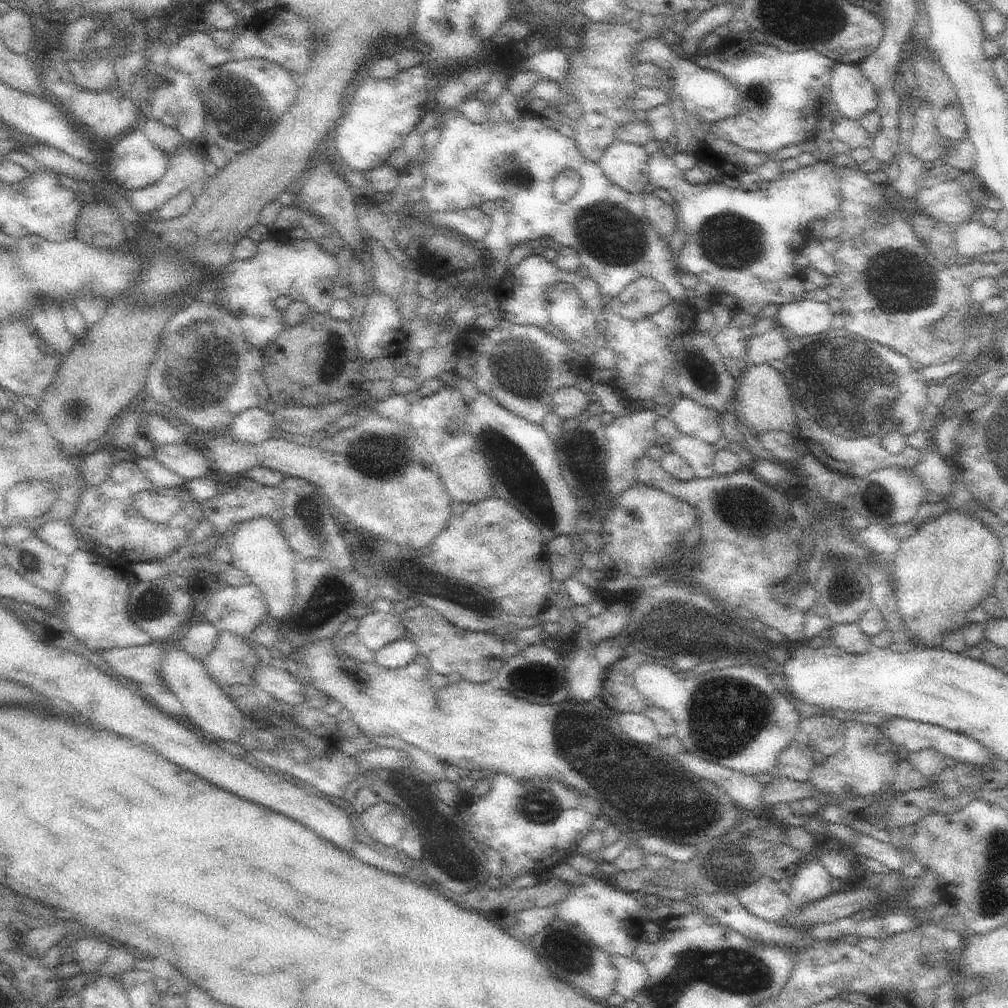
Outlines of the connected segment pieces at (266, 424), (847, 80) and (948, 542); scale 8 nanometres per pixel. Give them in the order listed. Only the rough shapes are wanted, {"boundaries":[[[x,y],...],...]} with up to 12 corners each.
{"boundaries":[[[251,407],[236,416],[229,432],[258,445],[275,428],[272,414]],[[836,62],[833,108],[860,121],[878,108],[878,90],[858,65]],[[924,520],[892,559],[904,626],[939,647],[990,603],[1001,540]]]}

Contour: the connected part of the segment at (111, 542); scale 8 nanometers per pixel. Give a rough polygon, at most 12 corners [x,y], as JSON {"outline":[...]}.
{"outline":[[136,462],[88,486],[70,524],[132,564],[182,548],[202,500],[173,489],[182,508],[166,523],[134,506],[159,492]]}

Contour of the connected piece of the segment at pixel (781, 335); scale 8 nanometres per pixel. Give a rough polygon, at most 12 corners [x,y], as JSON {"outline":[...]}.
{"outline":[[779,325],[747,339],[752,365],[783,361],[790,336]]}

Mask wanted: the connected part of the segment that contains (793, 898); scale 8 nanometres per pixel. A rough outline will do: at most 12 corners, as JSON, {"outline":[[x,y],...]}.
{"outline":[[815,858],[796,874],[790,907],[822,901],[834,879]]}

